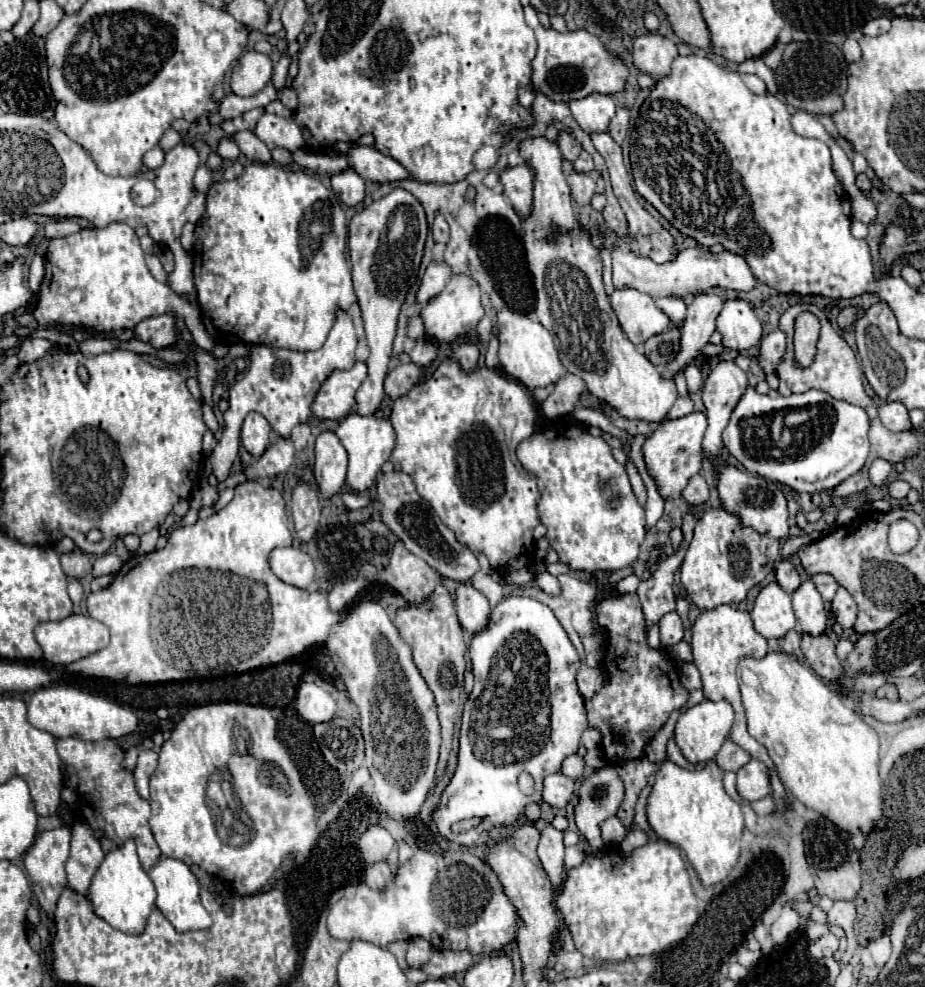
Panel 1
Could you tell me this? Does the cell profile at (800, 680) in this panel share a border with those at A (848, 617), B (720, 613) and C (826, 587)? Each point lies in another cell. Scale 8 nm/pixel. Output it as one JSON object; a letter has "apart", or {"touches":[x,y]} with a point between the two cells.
{"A":"apart","B":{"touches":[746,717]},"C":"apart"}

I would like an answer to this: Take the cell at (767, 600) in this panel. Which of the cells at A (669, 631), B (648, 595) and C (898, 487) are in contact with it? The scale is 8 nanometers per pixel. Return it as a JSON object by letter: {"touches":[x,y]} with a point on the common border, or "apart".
{"A":"apart","B":"apart","C":"apart"}

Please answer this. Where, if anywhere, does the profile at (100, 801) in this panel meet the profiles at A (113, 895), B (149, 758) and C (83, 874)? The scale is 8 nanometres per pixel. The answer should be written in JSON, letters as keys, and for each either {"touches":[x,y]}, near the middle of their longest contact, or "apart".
{"A":{"touches":[136,851]},"B":{"touches":[136,790]},"C":{"touches":[90,825]}}

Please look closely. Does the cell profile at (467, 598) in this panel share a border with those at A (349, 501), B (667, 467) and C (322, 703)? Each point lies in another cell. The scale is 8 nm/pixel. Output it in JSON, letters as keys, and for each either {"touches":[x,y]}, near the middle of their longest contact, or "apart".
{"A":"apart","B":"apart","C":"apart"}

